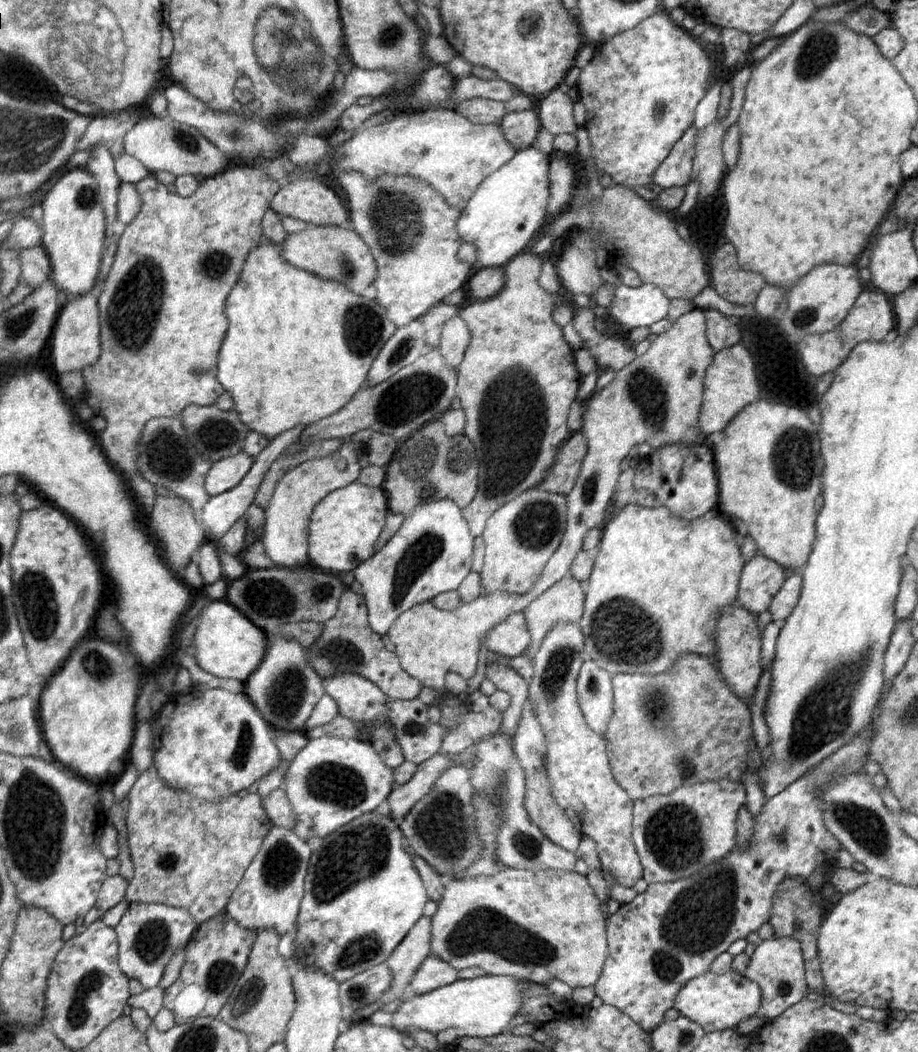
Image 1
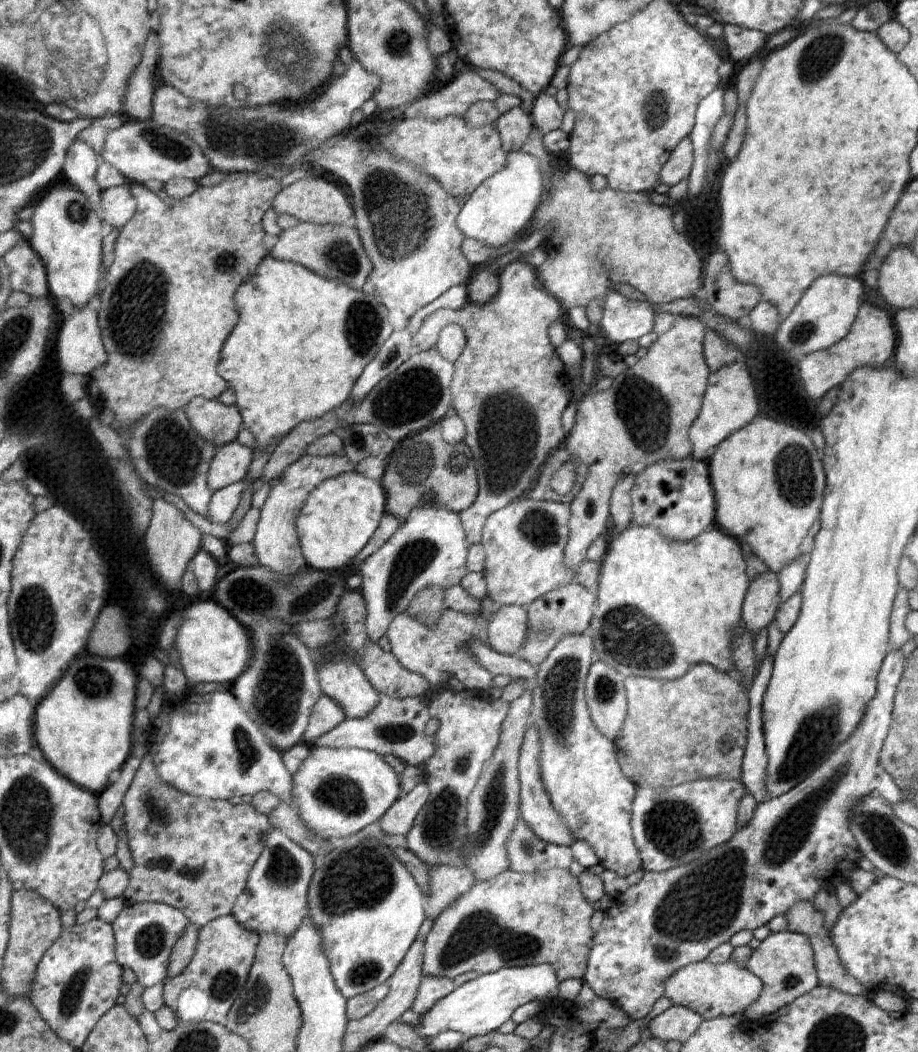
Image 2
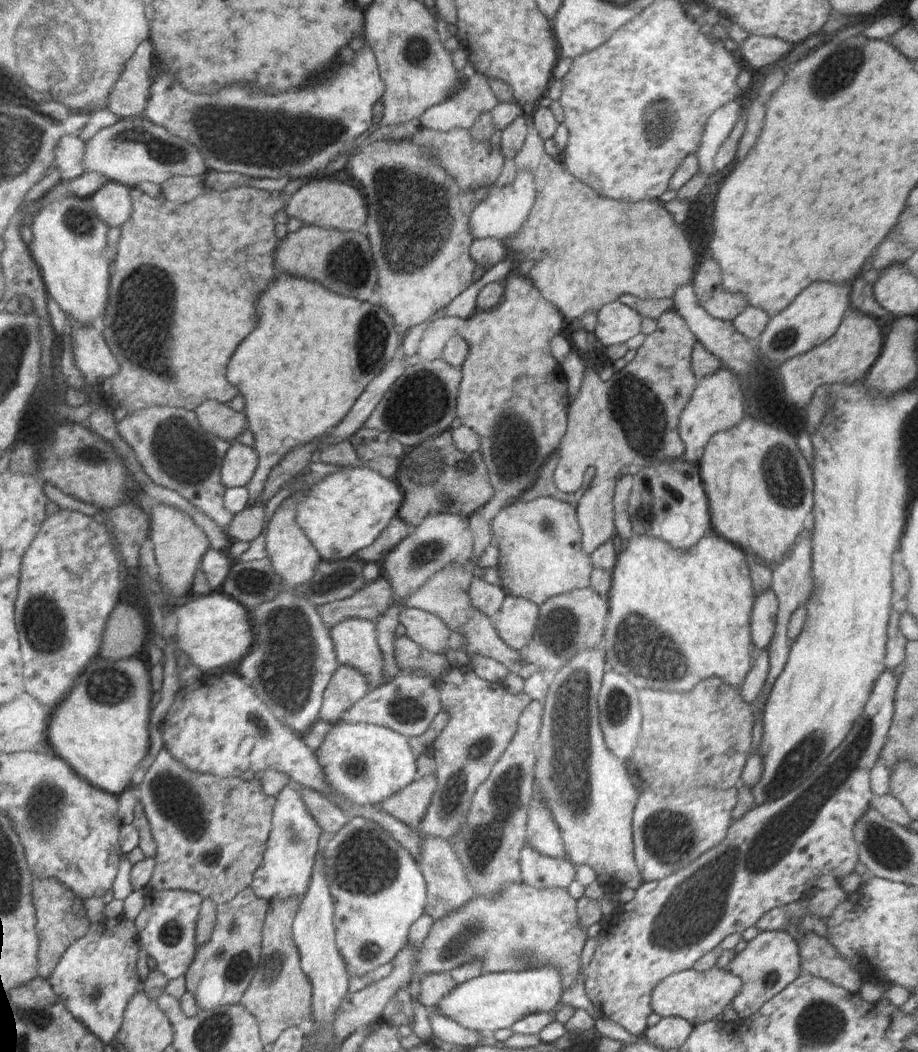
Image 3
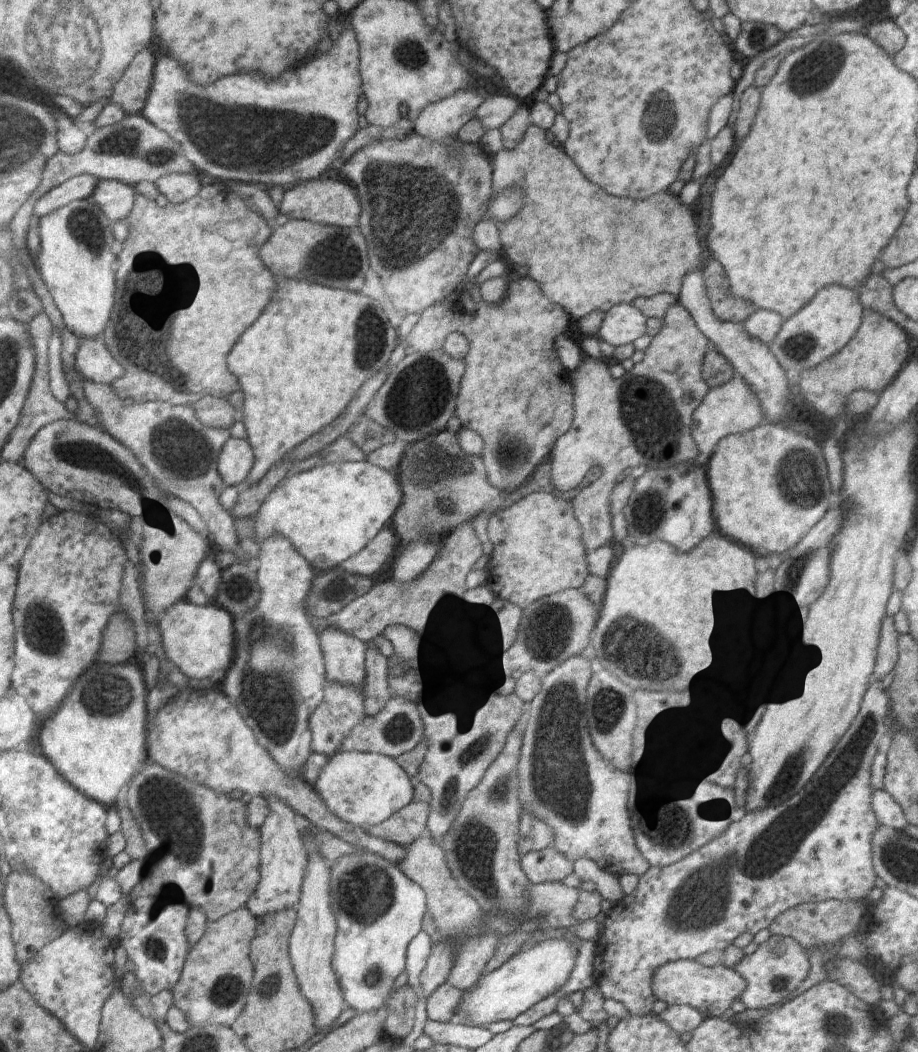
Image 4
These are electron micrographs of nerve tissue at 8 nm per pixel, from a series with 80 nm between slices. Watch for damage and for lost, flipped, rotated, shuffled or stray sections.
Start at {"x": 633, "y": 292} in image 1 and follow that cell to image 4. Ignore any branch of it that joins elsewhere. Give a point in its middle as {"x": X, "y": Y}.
{"x": 623, "y": 325}

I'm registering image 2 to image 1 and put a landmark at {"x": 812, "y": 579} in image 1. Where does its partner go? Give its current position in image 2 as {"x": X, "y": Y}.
{"x": 809, "y": 592}

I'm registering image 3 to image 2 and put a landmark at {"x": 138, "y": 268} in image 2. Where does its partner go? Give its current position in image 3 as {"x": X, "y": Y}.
{"x": 138, "y": 270}

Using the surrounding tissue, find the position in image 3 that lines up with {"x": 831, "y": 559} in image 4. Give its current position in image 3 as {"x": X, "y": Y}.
{"x": 825, "y": 564}

